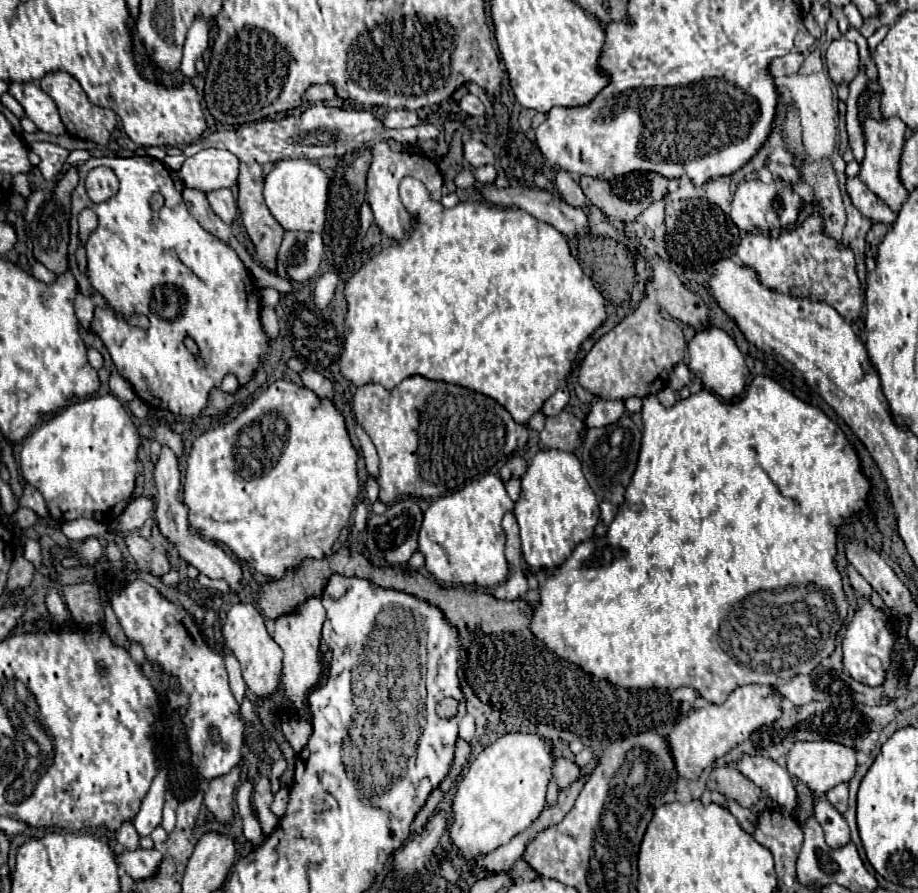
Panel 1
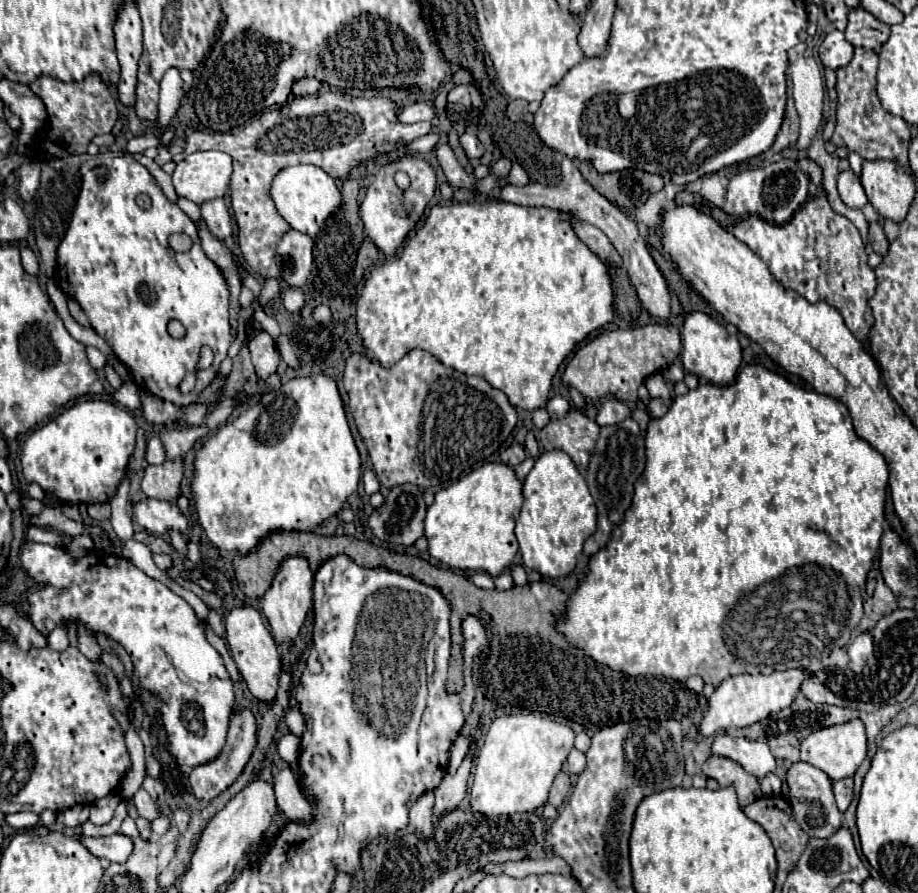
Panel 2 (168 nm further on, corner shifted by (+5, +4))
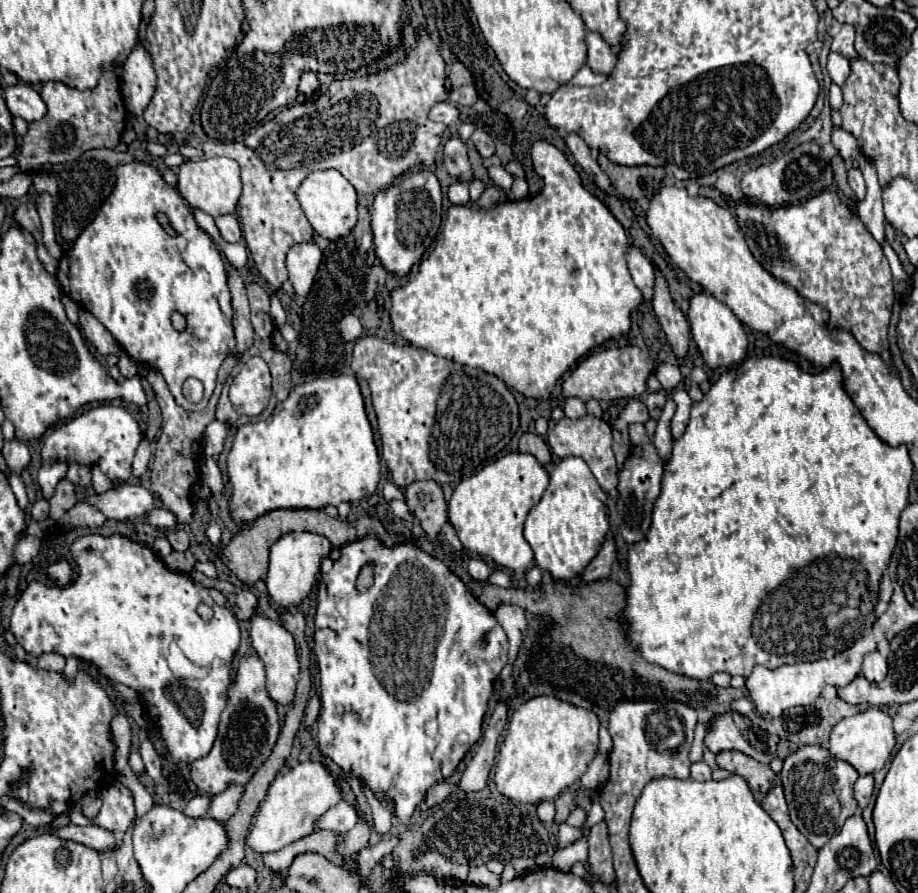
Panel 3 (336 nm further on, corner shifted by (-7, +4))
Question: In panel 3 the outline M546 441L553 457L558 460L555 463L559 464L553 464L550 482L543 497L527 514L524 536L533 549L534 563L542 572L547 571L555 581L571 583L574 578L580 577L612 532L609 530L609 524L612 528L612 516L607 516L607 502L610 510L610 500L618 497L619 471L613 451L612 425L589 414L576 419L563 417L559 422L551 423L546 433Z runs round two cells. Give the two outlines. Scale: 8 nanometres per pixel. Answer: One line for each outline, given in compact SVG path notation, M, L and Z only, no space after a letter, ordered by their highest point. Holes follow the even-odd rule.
M589 414L576 419L563 417L559 422L551 423L546 433L546 441L553 457L557 460L569 457L581 458L595 475L599 486L608 494L609 500L613 501L618 497L619 469L616 465L616 454L613 451L614 441L610 423Z
M562 458L555 463L559 464L557 466L553 464L550 470L550 482L543 497L527 514L524 536L533 549L534 563L542 572L547 571L555 581L571 583L574 578L580 577L585 567L599 553L606 537L612 532L609 530L609 524L612 528L612 516L610 515L610 518L607 516L607 502L610 510L610 500L587 463L581 458Z

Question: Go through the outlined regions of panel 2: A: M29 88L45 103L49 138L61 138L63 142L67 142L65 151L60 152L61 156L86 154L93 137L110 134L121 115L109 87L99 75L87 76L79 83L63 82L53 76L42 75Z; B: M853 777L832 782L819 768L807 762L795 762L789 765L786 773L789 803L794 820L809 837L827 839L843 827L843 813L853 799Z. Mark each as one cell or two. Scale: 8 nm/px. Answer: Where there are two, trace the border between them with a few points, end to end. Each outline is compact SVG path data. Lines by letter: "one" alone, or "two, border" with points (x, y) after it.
A: one
B: two, border (832, 782), (831, 789), (835, 804), (842, 813)

